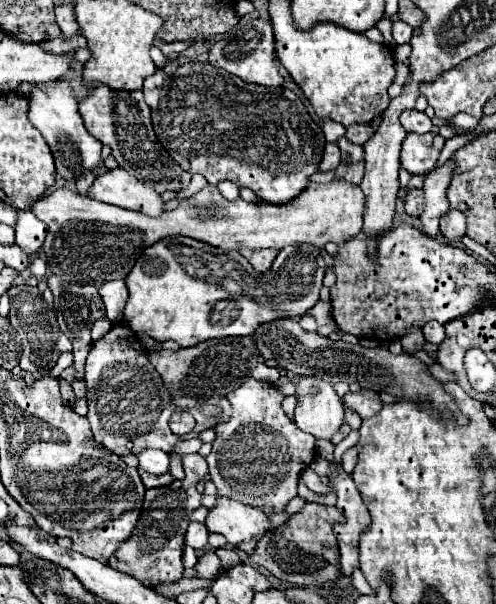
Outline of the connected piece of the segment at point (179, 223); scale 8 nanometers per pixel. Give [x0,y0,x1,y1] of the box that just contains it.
[31,180,365,288]

